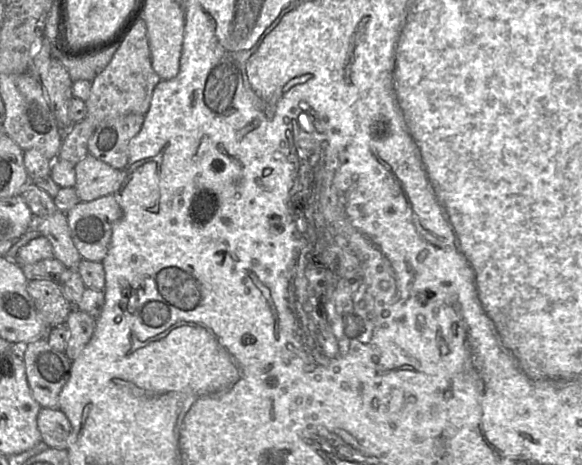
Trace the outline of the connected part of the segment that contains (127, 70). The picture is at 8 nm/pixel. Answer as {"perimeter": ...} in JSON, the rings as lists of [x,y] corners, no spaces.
{"perimeter":[[[141,18],[118,46],[107,67],[92,81],[90,96],[85,101],[87,120],[98,126],[106,118],[119,115],[134,113],[145,116],[154,88],[160,80],[152,66],[147,28]]]}

